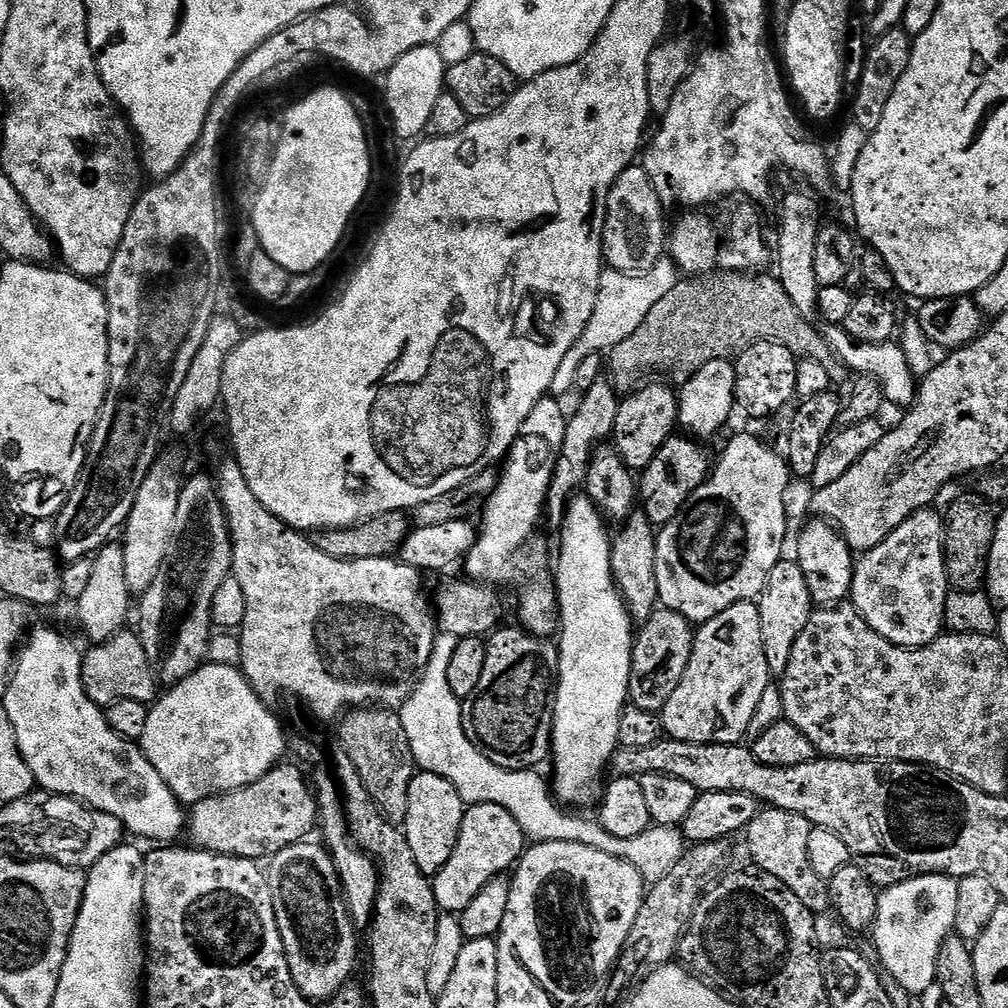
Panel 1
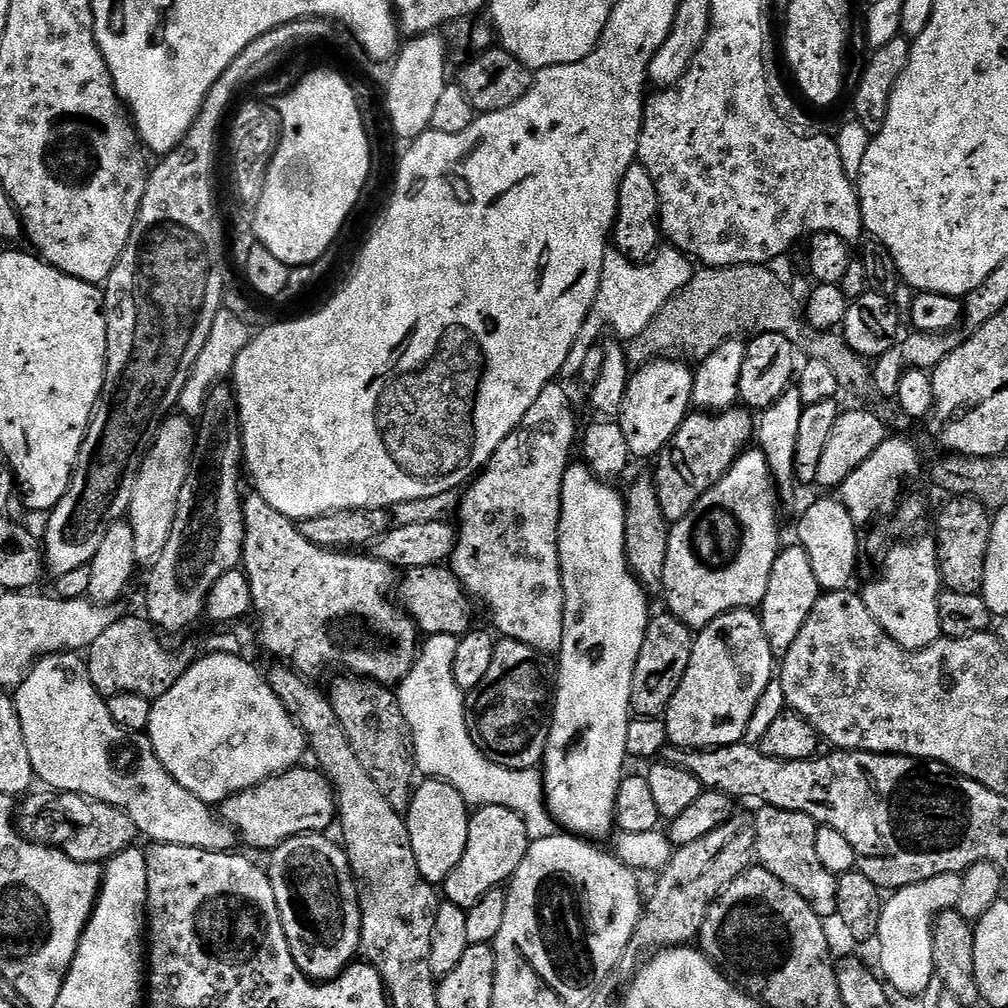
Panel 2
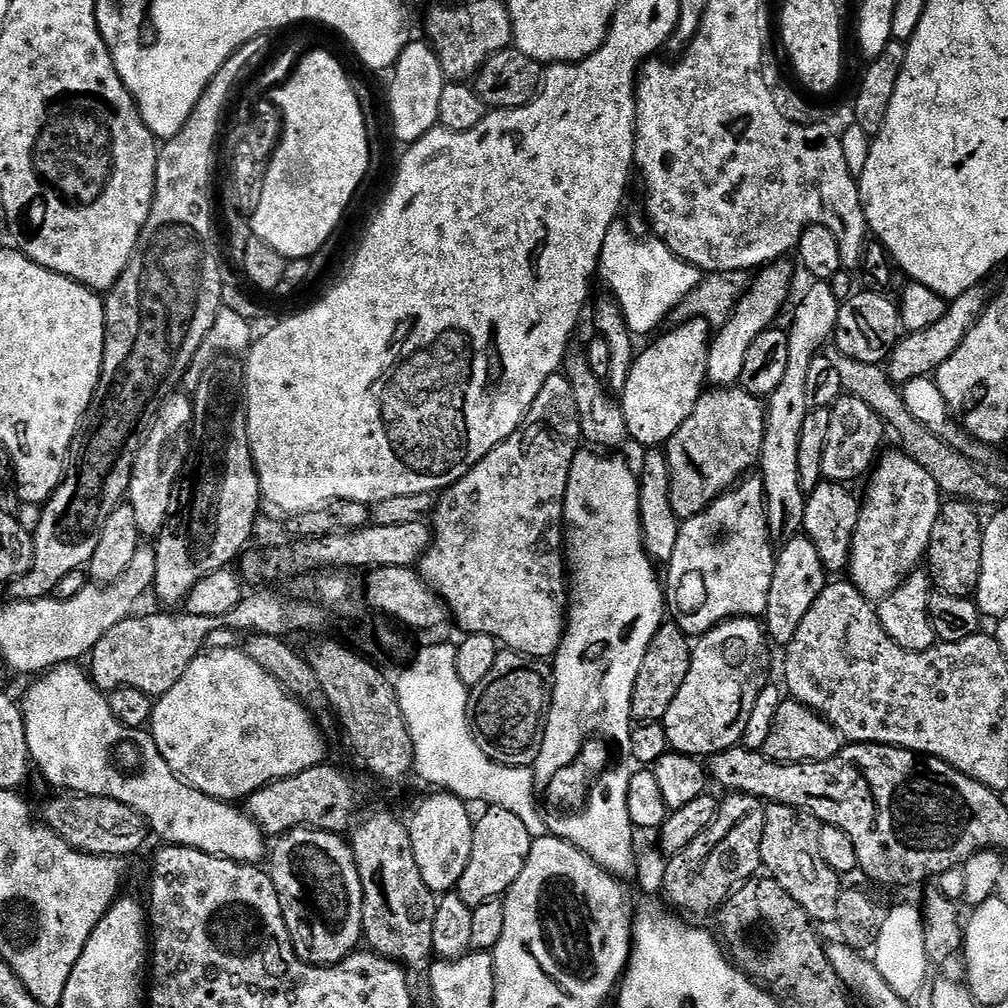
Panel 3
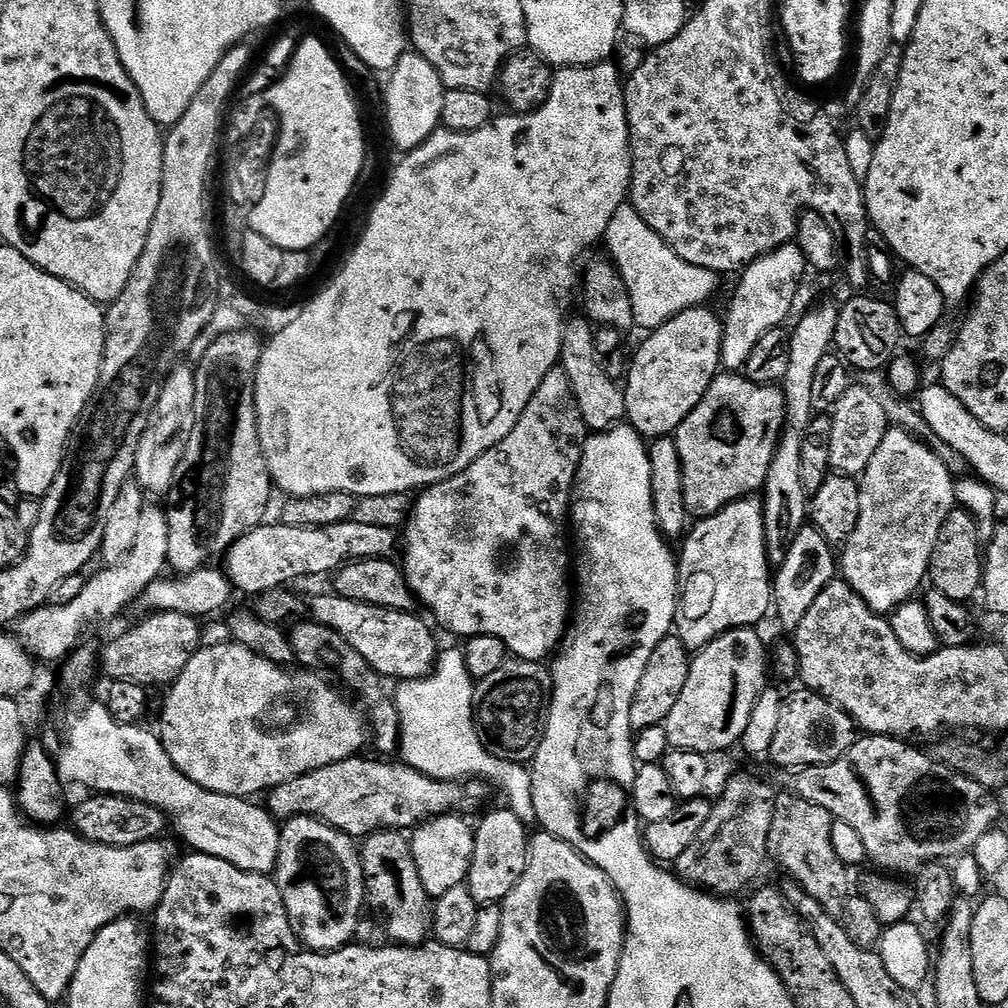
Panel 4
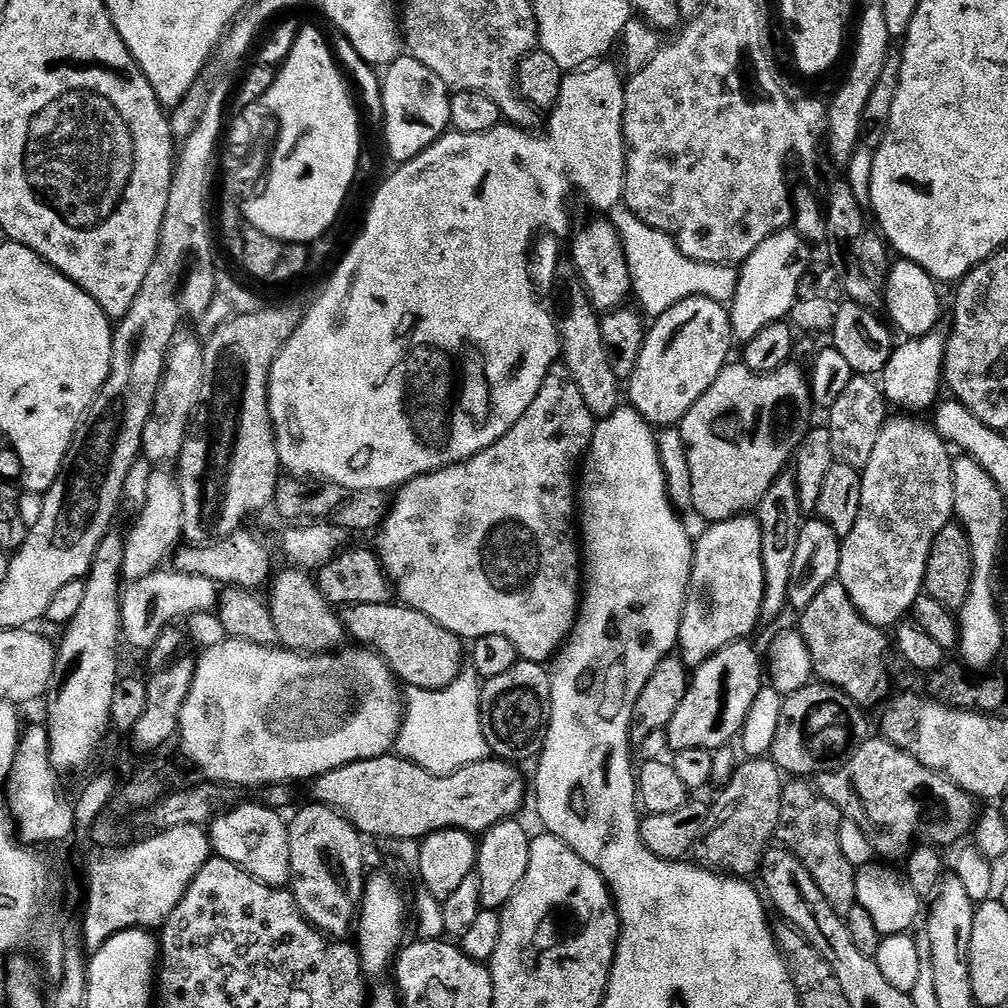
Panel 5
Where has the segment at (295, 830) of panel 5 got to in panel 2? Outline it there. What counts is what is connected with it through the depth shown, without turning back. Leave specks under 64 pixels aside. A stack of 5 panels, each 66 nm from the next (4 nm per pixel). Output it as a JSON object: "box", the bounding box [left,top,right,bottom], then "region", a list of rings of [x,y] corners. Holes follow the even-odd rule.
{"box":[266,834,360,982],"region":[[[324,834],[290,838],[286,842],[279,844],[278,847],[271,849],[270,856],[272,856],[272,861],[266,864],[270,886],[274,886],[274,902],[278,902],[278,914],[282,918],[282,930],[286,934],[286,942],[290,942],[290,954],[294,958],[298,970],[302,970],[302,974],[306,974],[317,982],[333,980],[335,976],[341,976],[345,968],[357,959],[360,952],[360,890],[356,882],[356,877],[352,875],[352,867],[348,861],[347,854],[344,853],[343,847],[335,839],[332,841],[327,840],[328,838]]]}

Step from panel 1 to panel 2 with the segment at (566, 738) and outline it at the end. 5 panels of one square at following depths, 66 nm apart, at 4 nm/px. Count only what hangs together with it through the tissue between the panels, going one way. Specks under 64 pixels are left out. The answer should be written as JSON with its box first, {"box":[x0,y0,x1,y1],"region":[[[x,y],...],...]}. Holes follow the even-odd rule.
{"box":[542,462,650,842],"region":[[[583,462],[569,463],[564,481],[562,482],[562,494],[560,495],[560,525],[558,526],[558,550],[560,551],[560,573],[562,574],[562,590],[564,591],[564,633],[562,634],[562,646],[558,653],[558,675],[554,680],[554,703],[550,713],[550,727],[548,730],[548,745],[544,751],[542,761],[542,775],[544,777],[544,800],[548,804],[548,811],[556,819],[557,825],[565,833],[575,834],[581,838],[587,838],[592,842],[600,842],[603,836],[611,837],[616,823],[616,799],[619,786],[624,780],[626,769],[624,760],[629,759],[626,750],[626,726],[632,712],[632,679],[634,678],[634,666],[638,662],[638,654],[642,650],[644,632],[648,629],[650,611],[648,612],[649,593],[643,585],[629,571],[627,554],[624,550],[624,535],[626,534],[625,497],[616,493],[611,483],[600,483]]]}

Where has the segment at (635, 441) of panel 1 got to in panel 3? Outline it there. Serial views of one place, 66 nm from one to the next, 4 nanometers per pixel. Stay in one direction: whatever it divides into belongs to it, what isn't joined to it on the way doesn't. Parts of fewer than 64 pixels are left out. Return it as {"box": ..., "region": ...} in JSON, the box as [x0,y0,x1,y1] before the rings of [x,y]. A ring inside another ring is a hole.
{"box":[618,320,710,450],"region":[[[686,320],[675,326],[665,336],[657,335],[653,344],[633,359],[630,378],[618,396],[628,435],[644,450],[667,445],[678,426],[694,414],[694,406],[706,391],[710,325],[704,320]]]}

